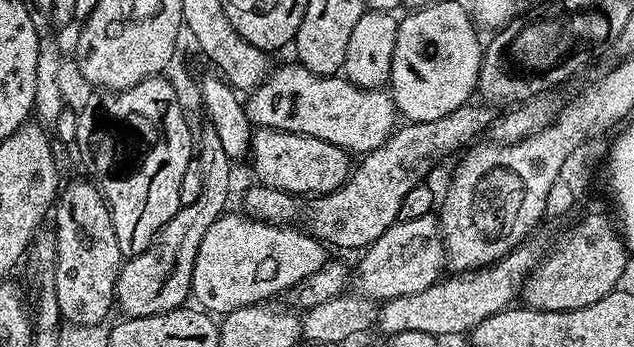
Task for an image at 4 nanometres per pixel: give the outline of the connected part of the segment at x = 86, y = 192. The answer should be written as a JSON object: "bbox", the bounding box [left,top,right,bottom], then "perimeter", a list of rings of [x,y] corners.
{"bbox":[54,180,122,325],"perimeter":[[[83,180],[67,182],[54,202],[58,311],[69,325],[102,325],[104,316],[114,309],[122,258],[108,200],[99,185]]]}

